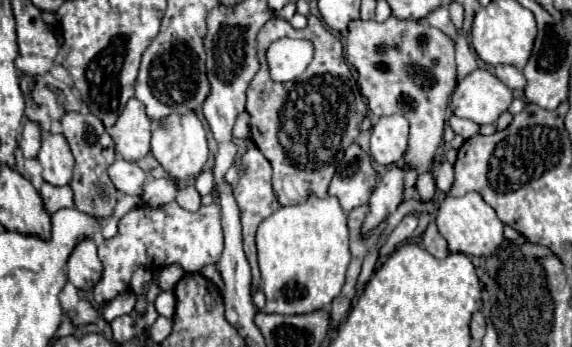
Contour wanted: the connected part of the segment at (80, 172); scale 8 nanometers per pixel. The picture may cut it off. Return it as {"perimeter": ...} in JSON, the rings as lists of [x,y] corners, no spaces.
{"perimeter":[[[66,112],[62,116],[62,134],[66,136],[70,150],[74,154],[74,174],[70,180],[70,186],[74,190],[74,204],[78,210],[86,214],[96,214],[98,218],[112,216],[112,210],[116,206],[116,188],[108,178],[108,166],[116,160],[114,154],[114,142],[110,134],[106,132],[104,124],[94,114],[80,114],[80,112]]]}

